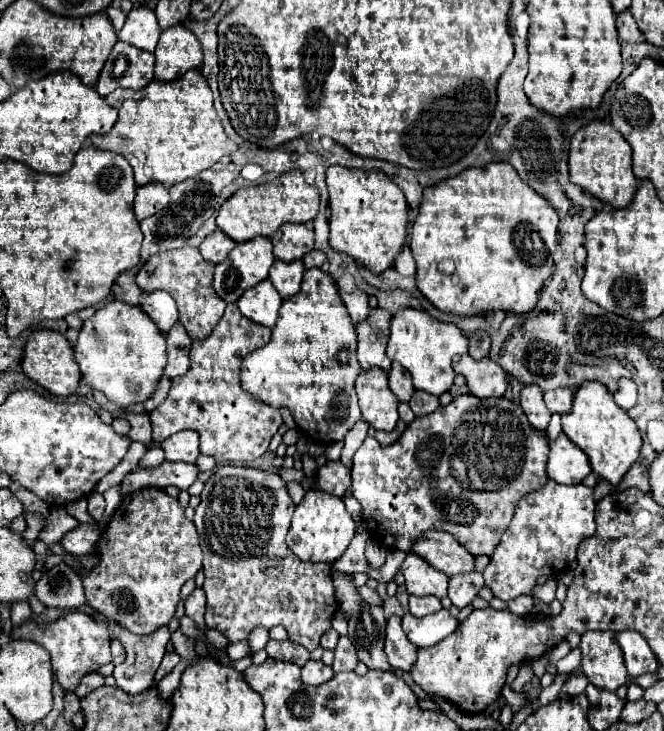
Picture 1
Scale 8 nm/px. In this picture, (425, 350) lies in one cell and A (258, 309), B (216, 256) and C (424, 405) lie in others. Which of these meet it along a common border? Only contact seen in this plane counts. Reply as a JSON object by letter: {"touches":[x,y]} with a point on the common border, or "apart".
{"A":"apart","B":"apart","C":{"touches":[426,392]}}

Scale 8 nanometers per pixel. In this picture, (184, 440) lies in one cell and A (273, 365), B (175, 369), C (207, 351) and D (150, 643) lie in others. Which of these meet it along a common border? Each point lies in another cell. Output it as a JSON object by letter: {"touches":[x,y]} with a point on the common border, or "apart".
{"A":"apart","B":"apart","C":{"touches":[186,429]},"D":"apart"}

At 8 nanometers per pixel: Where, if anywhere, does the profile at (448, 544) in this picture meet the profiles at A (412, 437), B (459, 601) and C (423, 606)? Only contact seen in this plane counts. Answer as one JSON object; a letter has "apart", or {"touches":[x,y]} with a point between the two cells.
{"A":{"touches":[447,533]},"B":{"touches":[461,573]},"C":"apart"}

